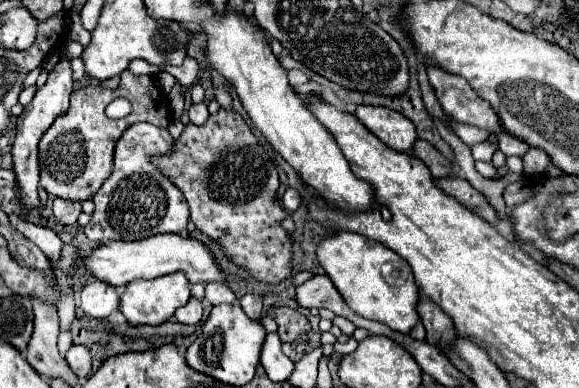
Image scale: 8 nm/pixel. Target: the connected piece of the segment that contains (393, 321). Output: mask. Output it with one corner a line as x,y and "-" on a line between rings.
336,232
318,246
318,260
334,286
346,300
346,304
360,316
388,324
392,330
410,334
420,322
418,302
420,290
414,284
412,270
404,258
380,242
374,242
362,234

